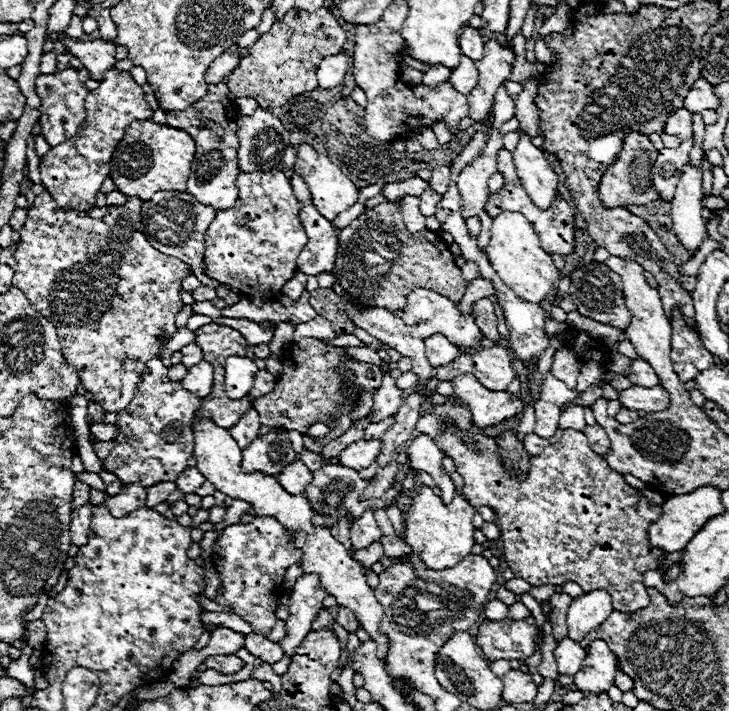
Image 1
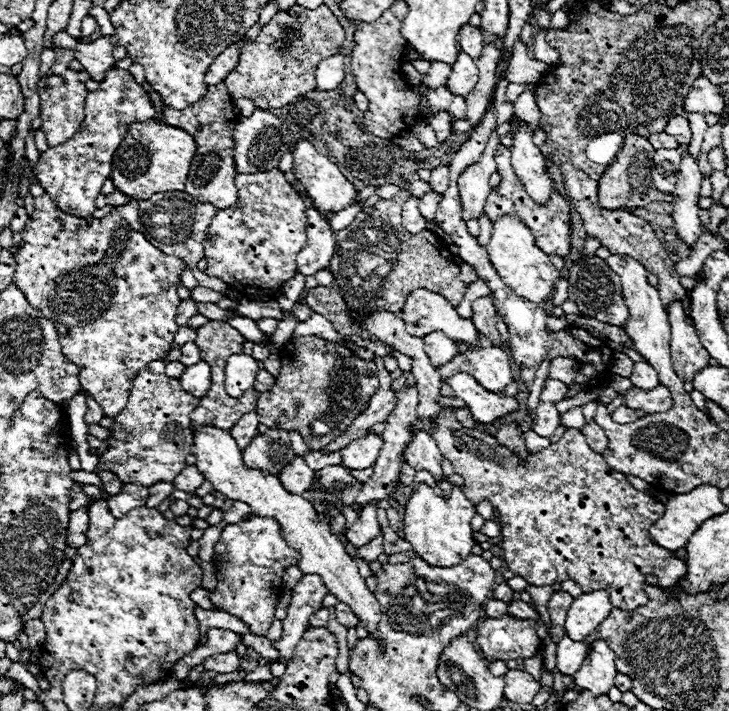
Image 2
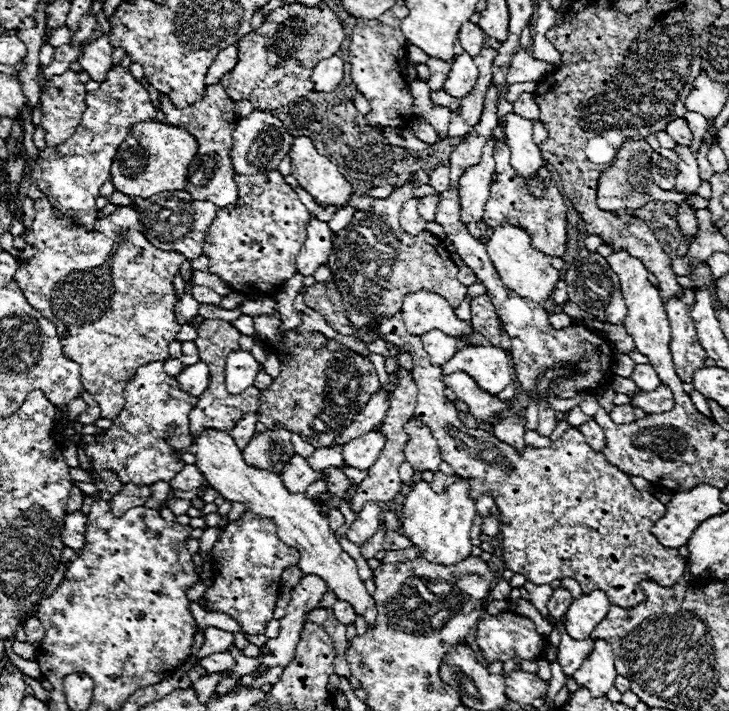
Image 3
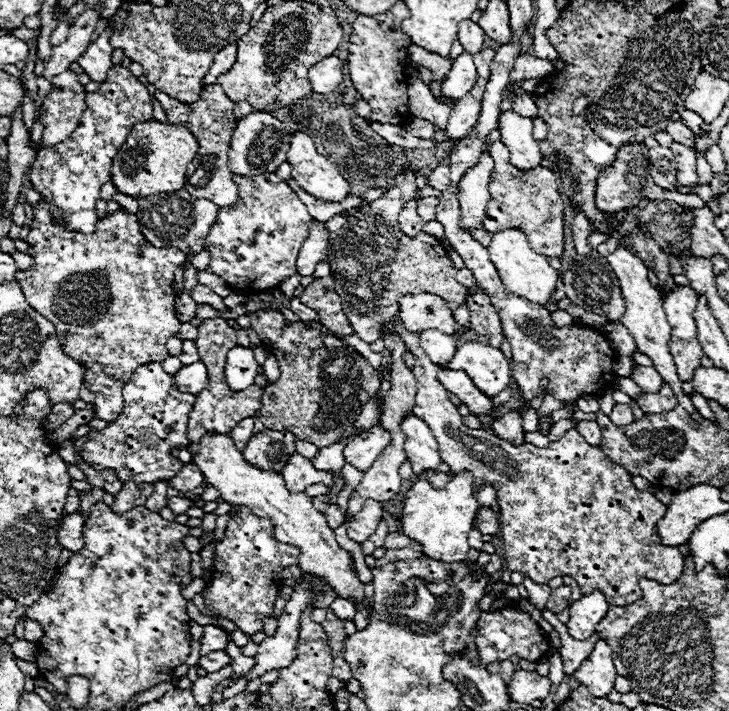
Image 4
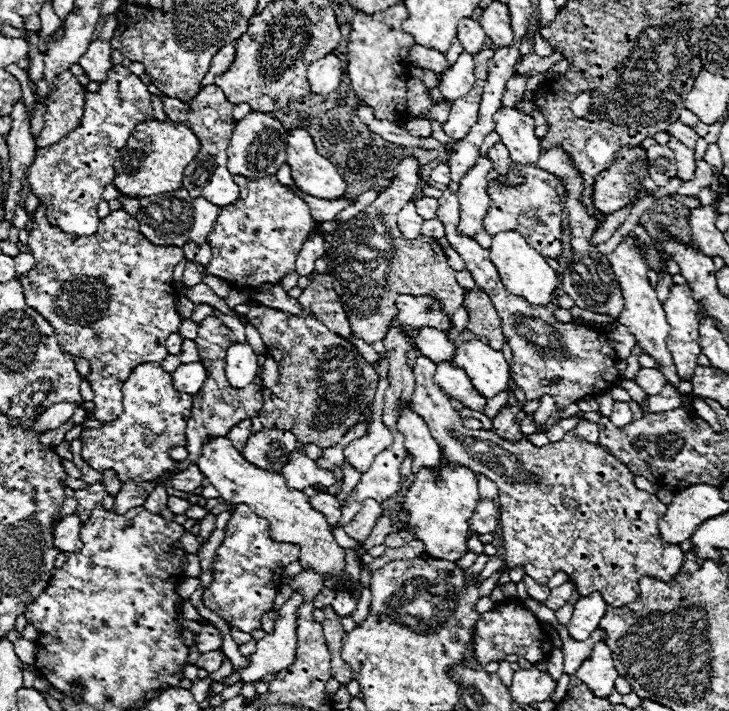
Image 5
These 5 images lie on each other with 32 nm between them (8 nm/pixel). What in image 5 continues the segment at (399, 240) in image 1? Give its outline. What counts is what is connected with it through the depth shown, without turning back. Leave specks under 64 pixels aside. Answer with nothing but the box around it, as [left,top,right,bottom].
[328,158,466,344]

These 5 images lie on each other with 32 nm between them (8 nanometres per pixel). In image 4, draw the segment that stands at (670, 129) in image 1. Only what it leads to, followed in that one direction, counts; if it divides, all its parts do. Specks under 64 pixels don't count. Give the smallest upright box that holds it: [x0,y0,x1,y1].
[666,120,694,148]

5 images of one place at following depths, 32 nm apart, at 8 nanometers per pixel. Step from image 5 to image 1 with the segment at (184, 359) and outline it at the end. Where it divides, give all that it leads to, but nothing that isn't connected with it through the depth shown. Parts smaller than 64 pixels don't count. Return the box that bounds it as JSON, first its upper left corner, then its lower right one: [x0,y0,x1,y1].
[180,344,204,368]

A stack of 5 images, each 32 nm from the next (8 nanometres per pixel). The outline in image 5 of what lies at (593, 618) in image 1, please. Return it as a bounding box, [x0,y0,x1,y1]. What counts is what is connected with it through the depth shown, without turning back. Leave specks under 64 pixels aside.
[568,592,608,640]

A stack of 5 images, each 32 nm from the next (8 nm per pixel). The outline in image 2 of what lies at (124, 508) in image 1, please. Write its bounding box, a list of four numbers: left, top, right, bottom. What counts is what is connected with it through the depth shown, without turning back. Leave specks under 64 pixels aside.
[106,484,148,516]

